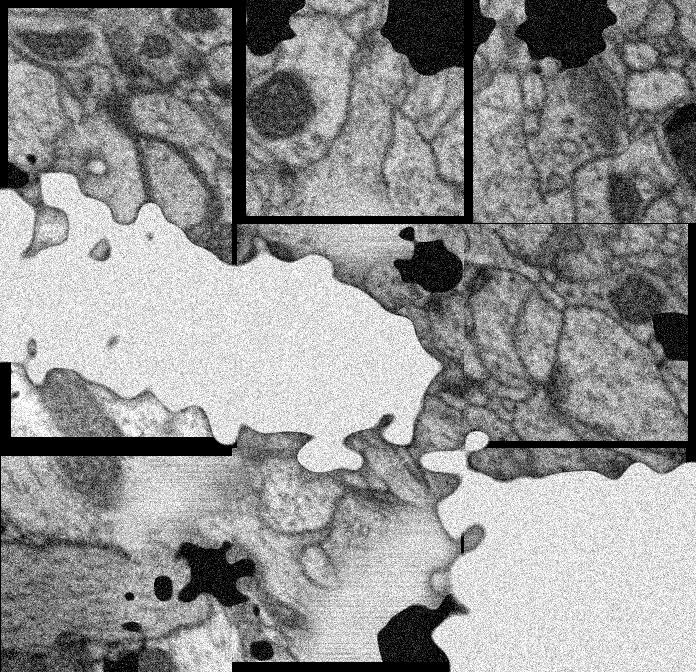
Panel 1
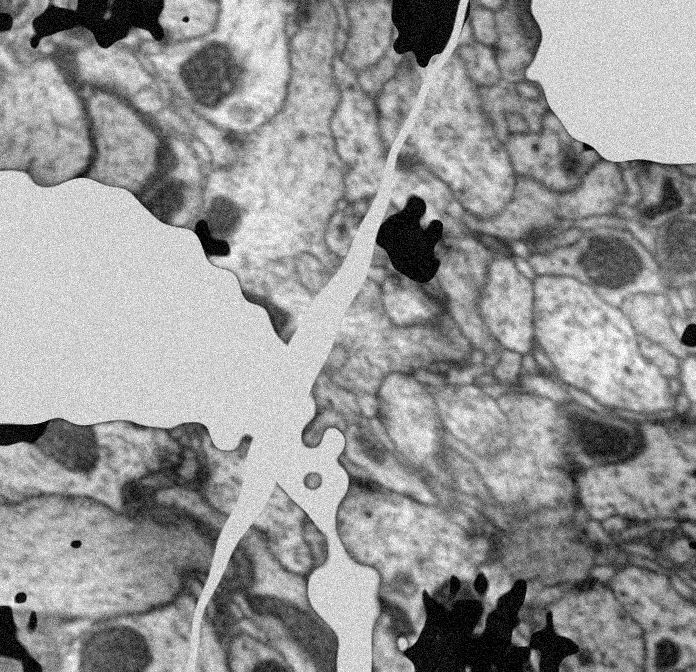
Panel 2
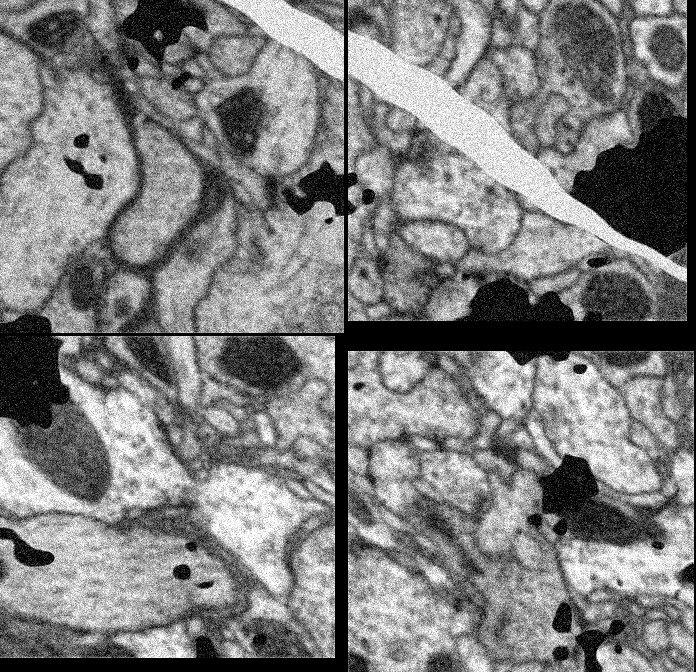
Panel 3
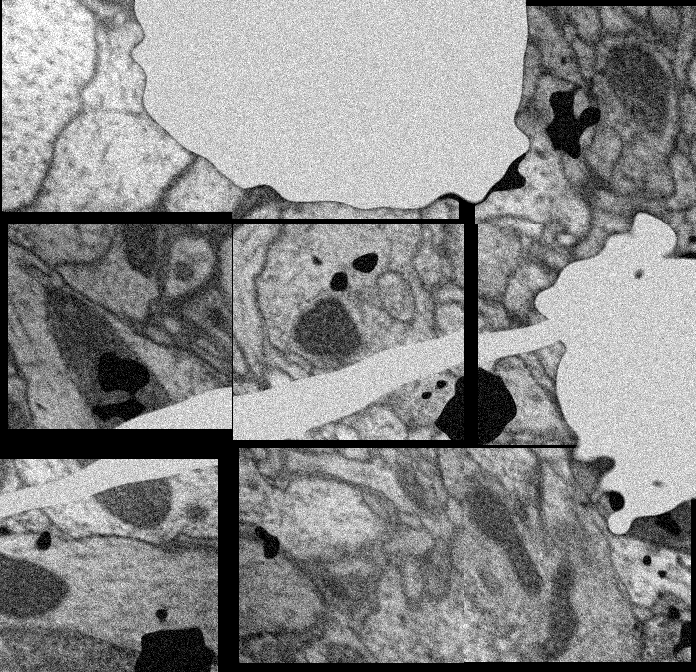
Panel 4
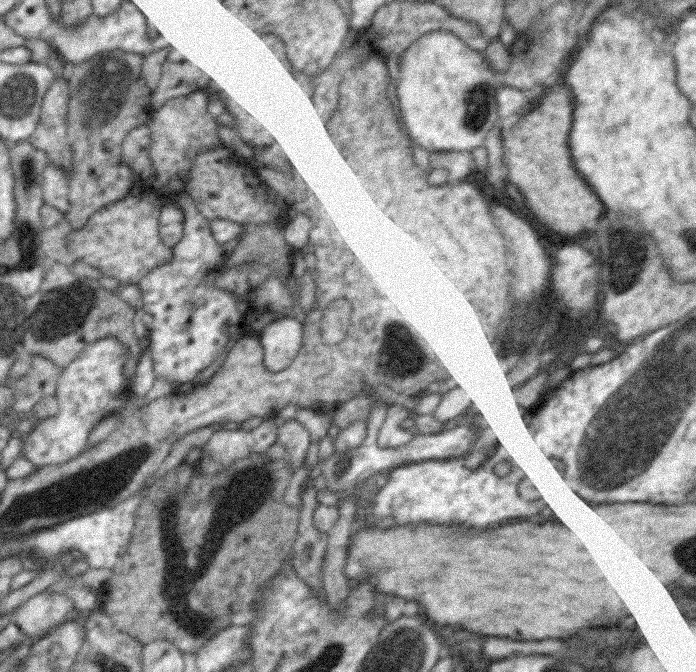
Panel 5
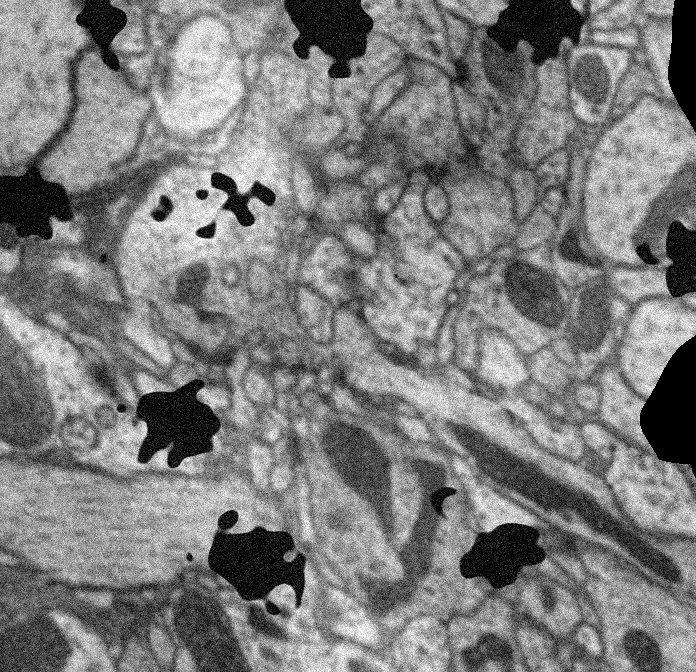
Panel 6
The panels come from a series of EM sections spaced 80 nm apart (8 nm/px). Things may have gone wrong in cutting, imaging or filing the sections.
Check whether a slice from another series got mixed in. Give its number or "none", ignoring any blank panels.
none

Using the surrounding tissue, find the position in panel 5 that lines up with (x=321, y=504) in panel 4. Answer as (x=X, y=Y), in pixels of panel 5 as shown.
(x=424, y=491)

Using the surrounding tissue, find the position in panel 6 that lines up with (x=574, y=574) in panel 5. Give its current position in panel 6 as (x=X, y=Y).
(x=30, y=516)

